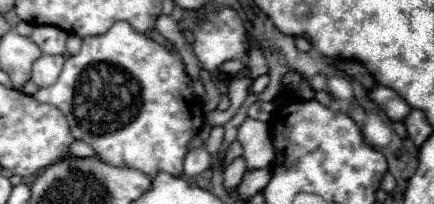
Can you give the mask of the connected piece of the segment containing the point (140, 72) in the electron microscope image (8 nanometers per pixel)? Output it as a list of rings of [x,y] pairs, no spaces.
[[[116,22],[100,36],[84,38],[82,50],[66,58],[58,80],[34,92],[34,98],[54,104],[68,118],[72,136],[88,142],[104,162],[136,168],[146,176],[160,170],[182,176],[188,145],[204,125],[204,112],[198,111],[202,105],[195,103],[182,58],[136,34],[126,22]]]

